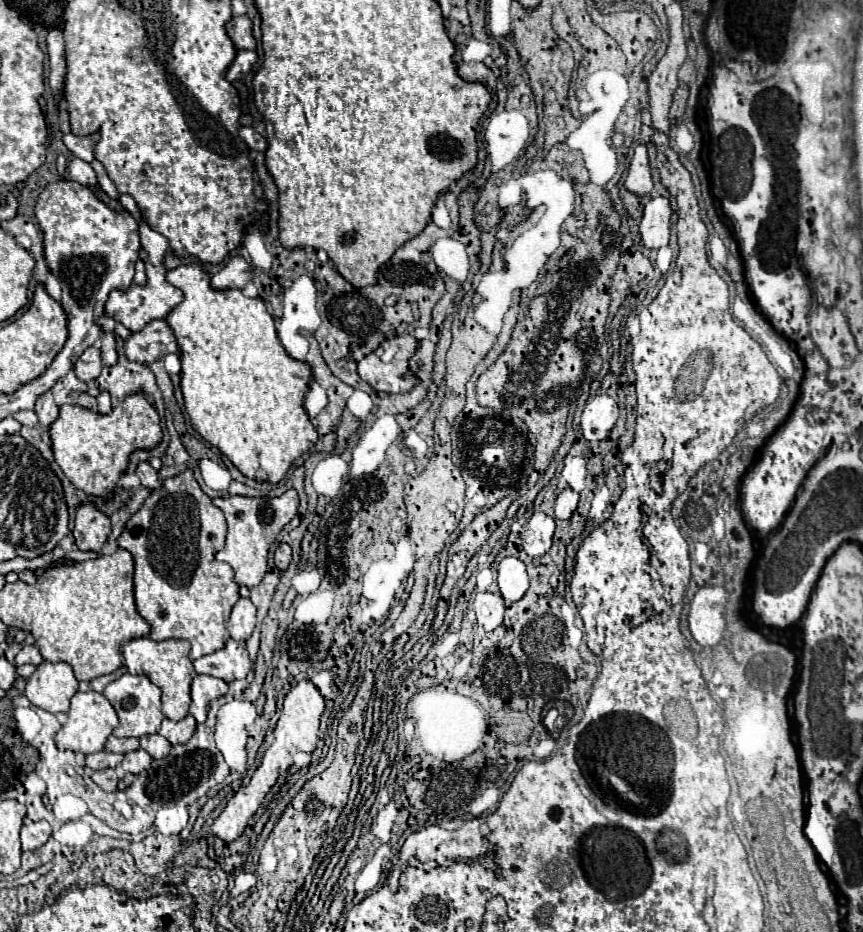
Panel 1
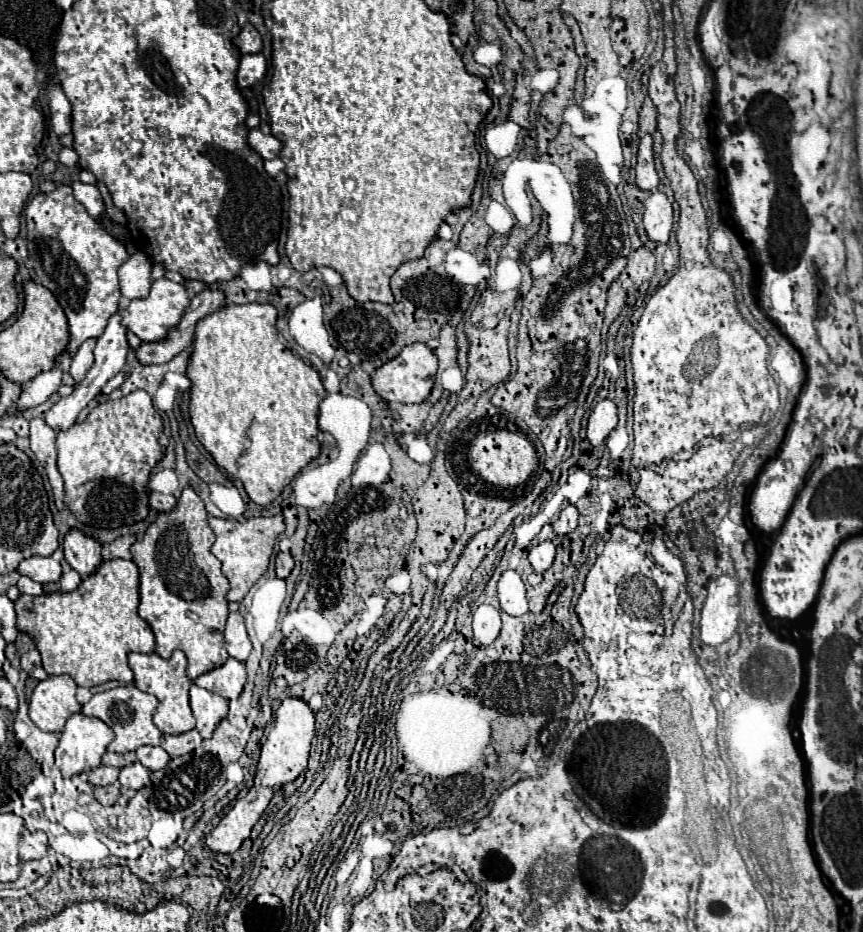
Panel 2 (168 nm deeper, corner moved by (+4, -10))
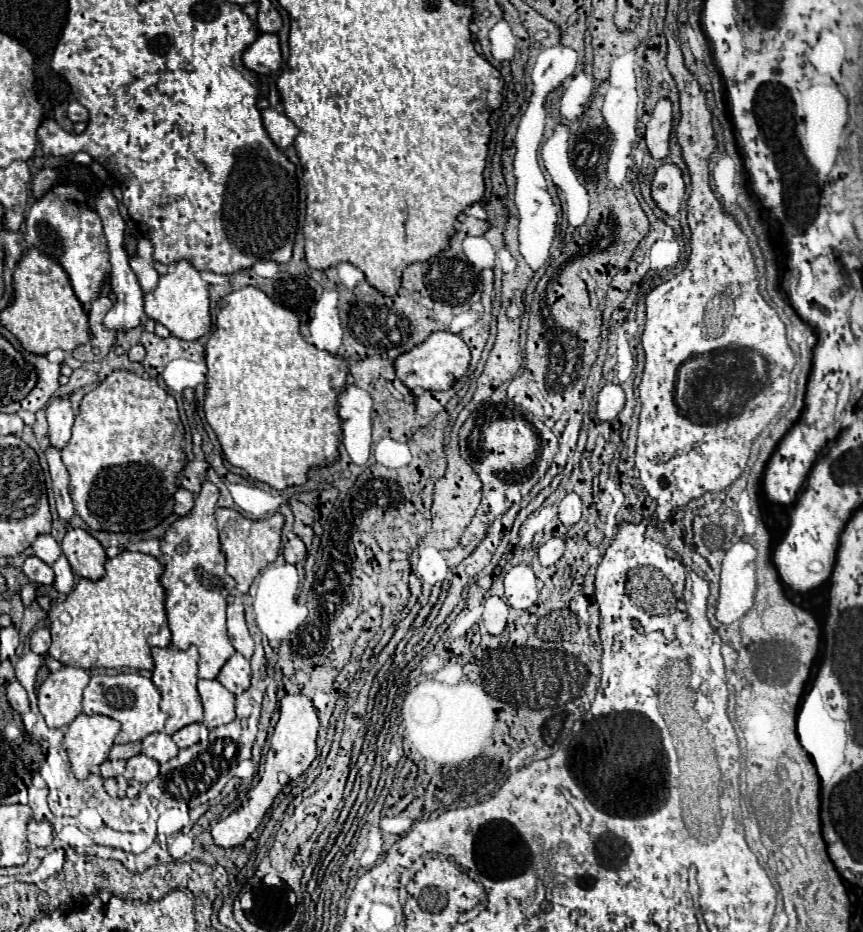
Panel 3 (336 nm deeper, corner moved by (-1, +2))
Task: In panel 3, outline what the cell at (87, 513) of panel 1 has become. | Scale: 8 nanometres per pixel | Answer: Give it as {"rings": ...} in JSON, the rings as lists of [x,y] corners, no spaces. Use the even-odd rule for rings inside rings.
{"rings":[[[68,529],[68,533],[62,539],[62,551],[78,577],[100,579],[104,575],[104,547],[88,531]]]}

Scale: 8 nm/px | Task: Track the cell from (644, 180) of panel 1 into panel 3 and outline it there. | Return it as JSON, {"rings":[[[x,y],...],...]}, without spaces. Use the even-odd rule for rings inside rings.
{"rings":[[[660,99],[650,115],[650,121],[646,125],[646,145],[654,159],[666,159],[668,157],[668,139],[672,131],[672,103],[668,99]]]}

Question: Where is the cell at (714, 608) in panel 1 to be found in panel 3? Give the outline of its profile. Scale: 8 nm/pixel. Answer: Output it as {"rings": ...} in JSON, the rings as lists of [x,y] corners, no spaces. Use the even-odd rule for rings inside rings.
{"rings":[[[736,543],[726,551],[720,573],[720,597],[716,603],[716,619],[732,625],[742,619],[754,603],[756,591],[756,549],[750,543]]]}

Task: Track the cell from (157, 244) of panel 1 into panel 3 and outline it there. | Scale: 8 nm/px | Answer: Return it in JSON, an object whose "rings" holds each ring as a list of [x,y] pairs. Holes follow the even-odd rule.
{"rings":[[[178,261],[166,275],[160,277],[158,287],[150,293],[144,293],[144,311],[156,323],[162,323],[170,335],[194,341],[210,331],[210,299],[208,299],[208,283],[200,277],[200,273],[188,263]]]}

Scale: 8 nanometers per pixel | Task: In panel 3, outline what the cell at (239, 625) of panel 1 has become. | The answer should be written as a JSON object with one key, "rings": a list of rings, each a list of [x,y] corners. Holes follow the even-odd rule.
{"rings":[[[234,601],[228,605],[228,637],[238,653],[242,653],[246,659],[254,653],[254,641],[248,633],[246,621],[244,621],[244,607],[240,601]]]}

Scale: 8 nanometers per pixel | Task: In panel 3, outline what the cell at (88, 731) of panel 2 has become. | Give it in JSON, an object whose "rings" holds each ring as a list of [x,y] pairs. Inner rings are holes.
{"rings":[[[80,713],[68,725],[62,747],[66,749],[72,765],[72,773],[78,779],[86,779],[92,767],[108,759],[108,751],[118,731],[120,731],[120,723],[104,715]]]}

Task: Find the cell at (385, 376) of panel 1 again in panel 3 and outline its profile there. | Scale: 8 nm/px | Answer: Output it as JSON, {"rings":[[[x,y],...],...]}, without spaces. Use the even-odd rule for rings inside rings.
{"rings":[[[436,331],[426,341],[410,349],[408,353],[402,353],[400,357],[396,357],[394,369],[396,369],[396,377],[408,389],[422,387],[428,391],[444,391],[444,389],[450,389],[454,381],[466,373],[468,361],[470,361],[470,351],[458,335],[448,331]]]}

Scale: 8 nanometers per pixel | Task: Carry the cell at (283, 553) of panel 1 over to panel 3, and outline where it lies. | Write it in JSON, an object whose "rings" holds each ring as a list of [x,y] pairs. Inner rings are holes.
{"rings":[[[290,537],[286,547],[284,547],[284,559],[290,565],[296,565],[298,561],[302,561],[306,557],[306,547],[302,543],[300,537]]]}

